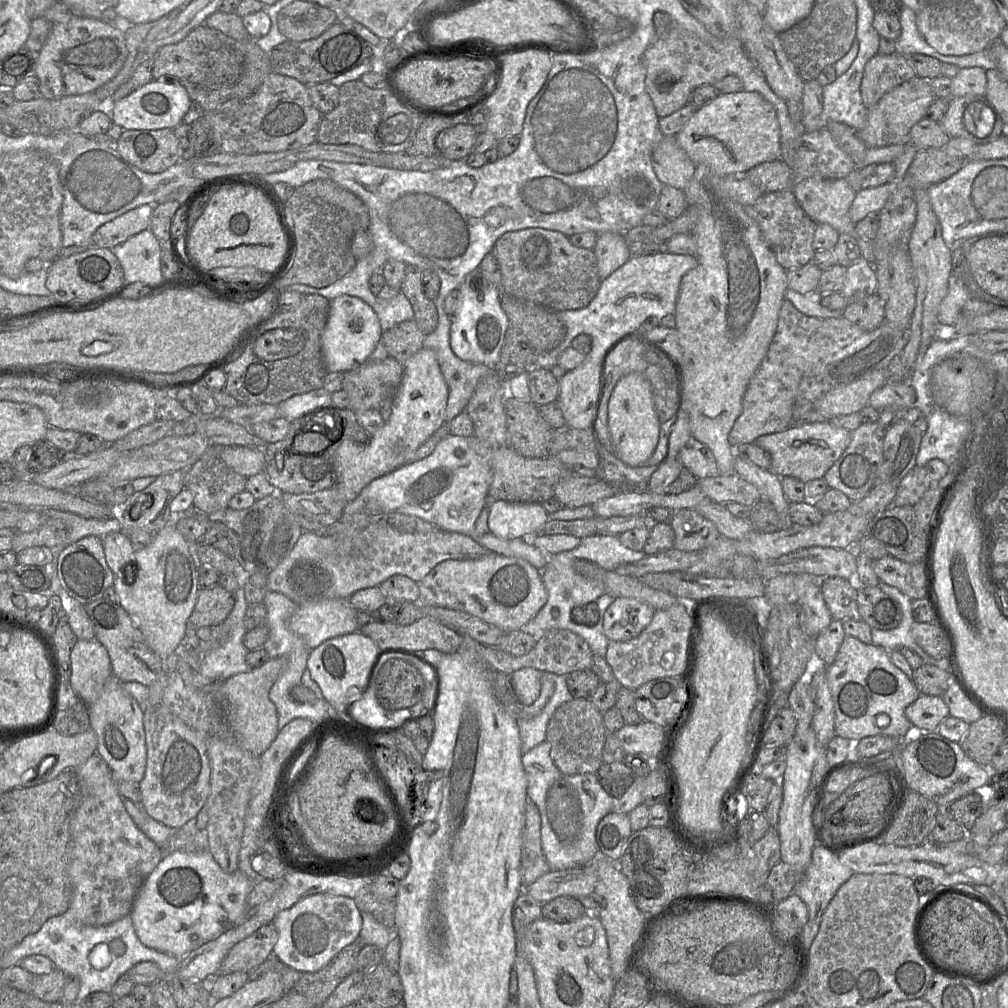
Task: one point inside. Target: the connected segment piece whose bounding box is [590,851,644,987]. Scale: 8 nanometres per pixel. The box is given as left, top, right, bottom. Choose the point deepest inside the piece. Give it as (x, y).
(621, 918)

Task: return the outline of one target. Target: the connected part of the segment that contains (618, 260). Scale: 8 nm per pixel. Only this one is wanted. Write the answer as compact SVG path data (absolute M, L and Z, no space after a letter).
M604 232L597 235L593 251L601 281L621 267L631 257L624 234Z

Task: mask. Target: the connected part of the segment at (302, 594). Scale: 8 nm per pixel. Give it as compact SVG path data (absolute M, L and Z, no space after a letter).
M376 521L360 530L321 536L303 532L290 554L268 574L266 589L283 594L297 605L304 605L323 599L349 599L355 592L377 587L393 575L404 575L415 582L423 578L439 563L445 560L477 559L490 551L472 537L457 532L435 529L424 533L407 533Z

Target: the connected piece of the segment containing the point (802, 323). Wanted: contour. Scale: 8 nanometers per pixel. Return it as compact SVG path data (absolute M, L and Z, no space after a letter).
M784 299L781 304L780 311L779 311L776 333L769 346L769 349L765 358L763 359L761 365L755 372L755 374L753 375L753 377L751 378L747 386L747 389L744 393L743 400L742 400L742 412L739 415L739 417L736 419L731 431L729 432L728 438L729 438L730 444L733 447L737 447L740 444L754 443L759 436L782 432L786 430L793 424L793 407L797 400L807 399L811 402L814 402L815 400L819 399L821 396L826 394L827 392L839 386L845 386L846 384L852 383L860 379L864 375L868 375L871 372L876 371L878 369L886 369L889 363L892 361L892 359L896 355L901 353L901 351L907 344L908 339L909 339L909 328L901 329L896 324L892 322L888 322L886 320L878 328L872 331L865 331L844 317L818 318L818 317L807 316L801 313L791 301Z

